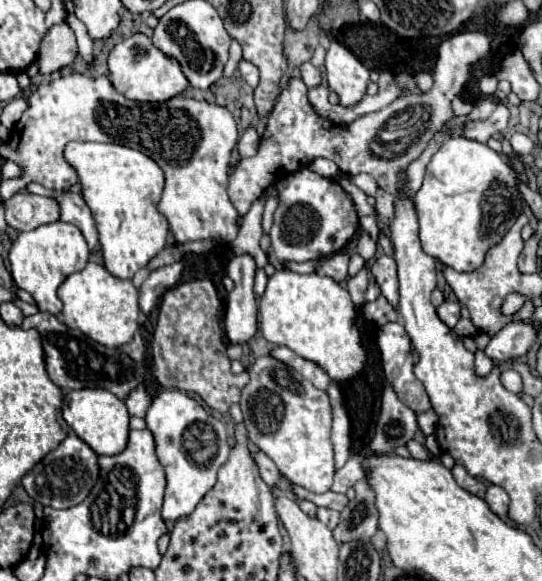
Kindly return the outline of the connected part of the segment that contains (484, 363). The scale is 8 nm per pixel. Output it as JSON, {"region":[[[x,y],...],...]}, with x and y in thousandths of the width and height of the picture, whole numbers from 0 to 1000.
{"region":[[[880,602],[876,606],[876,640],[884,647],[895,647],[906,640],[906,633],[910,633],[910,620],[902,620],[902,613],[895,613],[891,602]]]}

